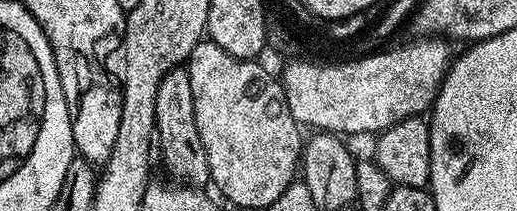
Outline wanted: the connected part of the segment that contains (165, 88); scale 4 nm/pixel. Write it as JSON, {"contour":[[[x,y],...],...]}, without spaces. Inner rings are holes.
{"contour":[[[189,68],[173,69],[160,79],[160,87],[156,90],[154,131],[157,152],[162,152],[163,163],[178,176],[175,178],[179,182],[202,187],[210,181],[208,155],[204,155],[204,143],[200,143],[200,131],[196,131],[196,107],[192,99]]]}

